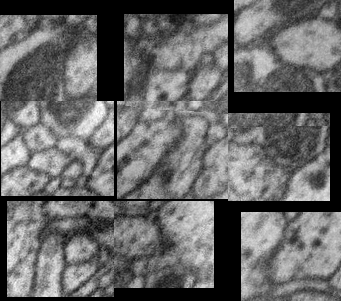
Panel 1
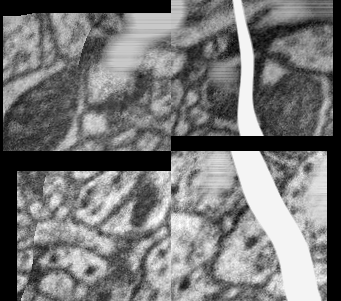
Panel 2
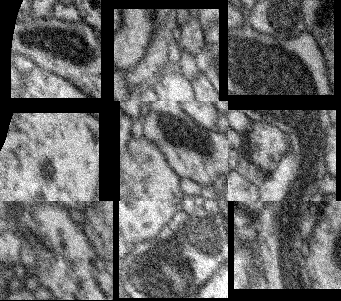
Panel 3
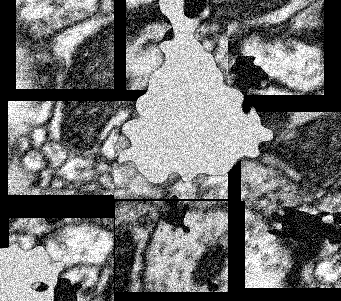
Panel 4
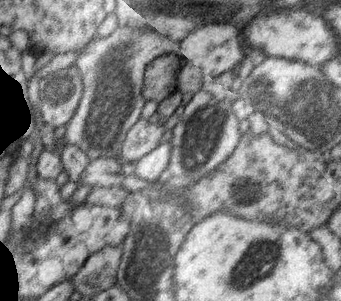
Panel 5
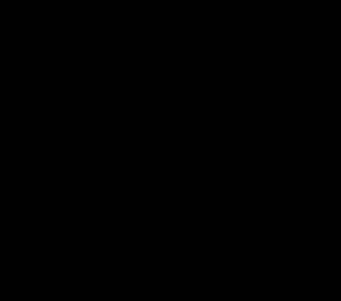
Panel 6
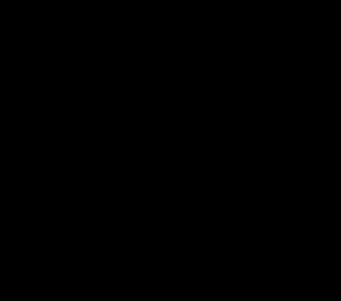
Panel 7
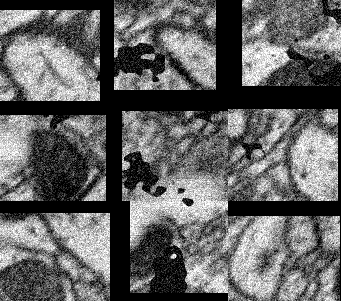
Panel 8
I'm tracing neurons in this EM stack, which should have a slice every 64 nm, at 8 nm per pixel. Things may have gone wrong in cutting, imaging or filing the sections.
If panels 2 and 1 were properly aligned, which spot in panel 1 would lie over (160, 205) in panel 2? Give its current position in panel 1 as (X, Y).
(183, 172)

